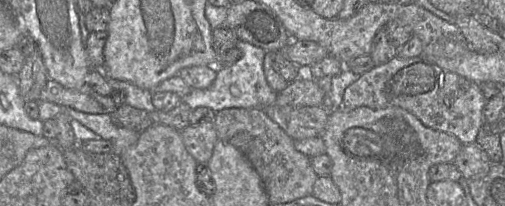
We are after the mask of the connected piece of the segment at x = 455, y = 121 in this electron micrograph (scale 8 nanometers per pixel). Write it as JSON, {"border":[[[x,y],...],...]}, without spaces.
{"border":[[[396,55],[388,63],[374,67],[348,86],[344,92],[341,109],[400,107],[413,114],[427,128],[453,135],[464,145],[475,142],[483,124],[483,108],[486,102],[478,83],[446,71],[423,57],[404,59]]]}

